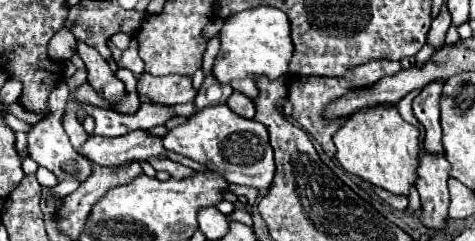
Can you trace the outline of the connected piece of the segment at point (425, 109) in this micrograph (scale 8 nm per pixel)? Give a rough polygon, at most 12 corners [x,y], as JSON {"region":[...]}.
{"region":[[443,80],[429,82],[413,100],[425,126],[425,150],[441,154],[439,98]]}

